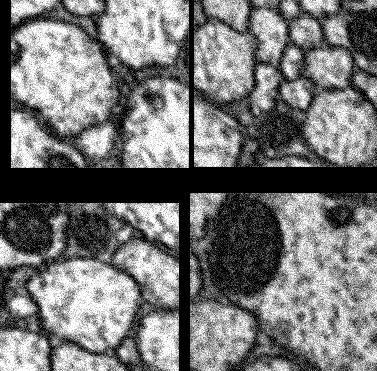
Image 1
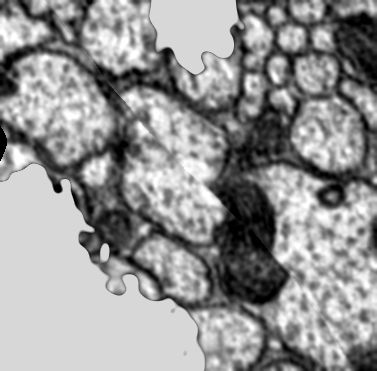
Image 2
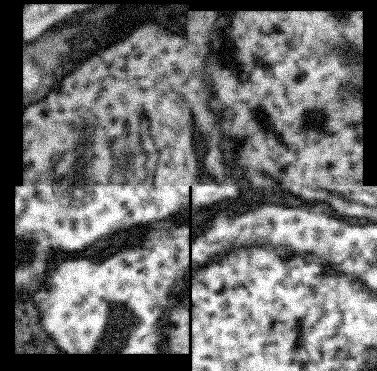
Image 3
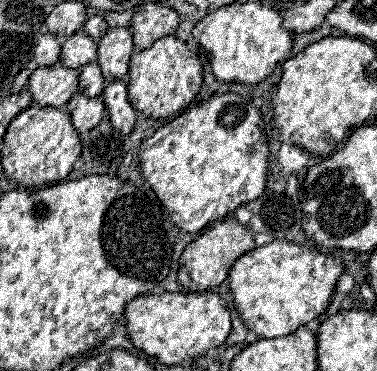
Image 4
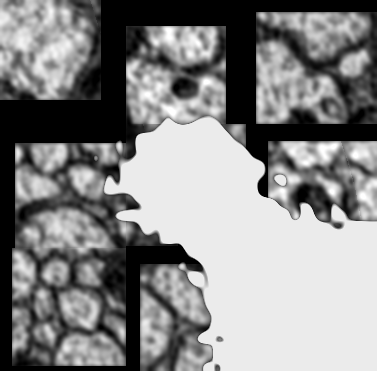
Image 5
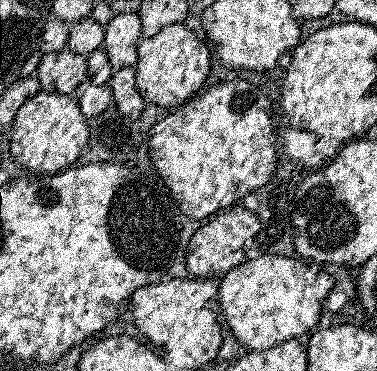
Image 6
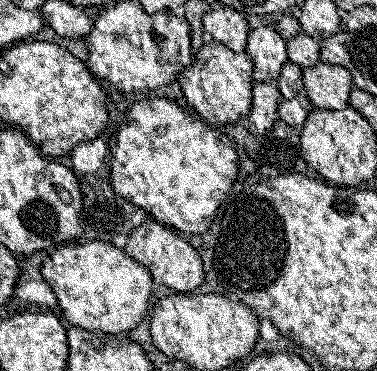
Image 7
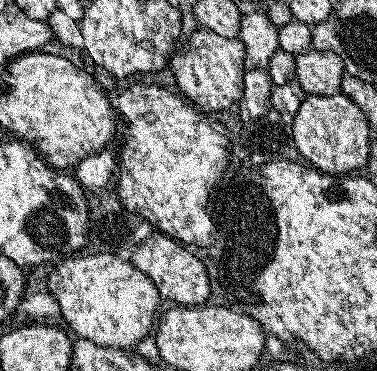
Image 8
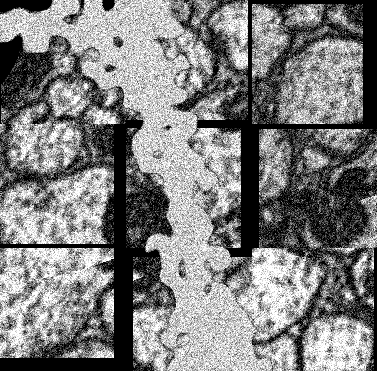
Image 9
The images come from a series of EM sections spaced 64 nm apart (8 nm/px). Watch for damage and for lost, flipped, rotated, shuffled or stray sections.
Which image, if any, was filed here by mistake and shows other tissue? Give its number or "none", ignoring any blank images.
3

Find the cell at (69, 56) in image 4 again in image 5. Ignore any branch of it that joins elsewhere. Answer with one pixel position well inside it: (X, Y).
(56, 272)

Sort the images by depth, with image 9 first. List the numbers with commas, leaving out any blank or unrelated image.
9, 4, 6, 1, 2, 8, 7, 5

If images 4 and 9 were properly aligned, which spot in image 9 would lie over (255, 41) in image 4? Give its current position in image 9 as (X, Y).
(256, 39)

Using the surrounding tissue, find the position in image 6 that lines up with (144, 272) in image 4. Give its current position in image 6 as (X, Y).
(153, 258)

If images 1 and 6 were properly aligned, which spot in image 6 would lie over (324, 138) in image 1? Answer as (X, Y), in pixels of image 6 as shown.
(66, 143)

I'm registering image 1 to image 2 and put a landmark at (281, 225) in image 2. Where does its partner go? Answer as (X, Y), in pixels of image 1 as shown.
(291, 244)

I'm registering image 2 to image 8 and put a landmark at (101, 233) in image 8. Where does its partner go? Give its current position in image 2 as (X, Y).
(103, 232)

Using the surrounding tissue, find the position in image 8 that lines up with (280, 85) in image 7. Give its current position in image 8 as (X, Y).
(273, 72)

